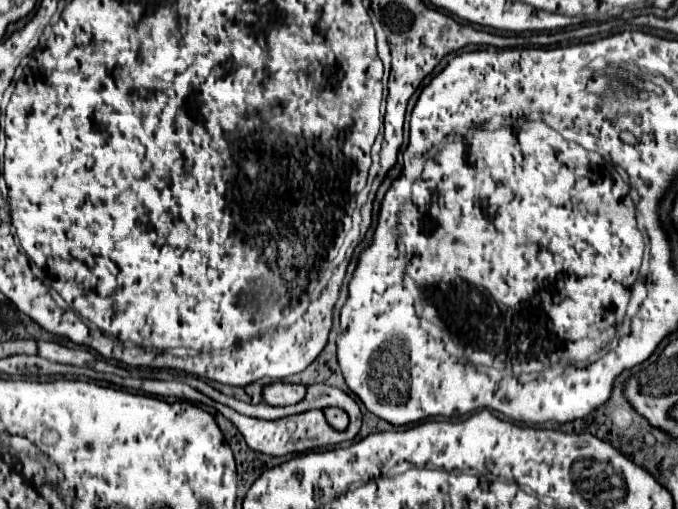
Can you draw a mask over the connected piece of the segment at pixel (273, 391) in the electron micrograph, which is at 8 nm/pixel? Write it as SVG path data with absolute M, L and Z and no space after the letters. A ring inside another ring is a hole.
M276 382L264 388L264 402L270 406L290 406L298 404L306 396L306 386Z

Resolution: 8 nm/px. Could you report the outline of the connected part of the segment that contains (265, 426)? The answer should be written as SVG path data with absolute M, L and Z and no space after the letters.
M308 410L296 416L286 416L274 422L268 420L258 420L258 418L248 418L248 446L256 452L268 454L268 456L286 456L292 452L306 452L306 450L314 450L320 446L336 446L342 442L350 442L356 438L356 434L360 432L362 426L362 412L354 412L350 416L350 426L346 432L338 432L334 430L326 418L322 410Z

